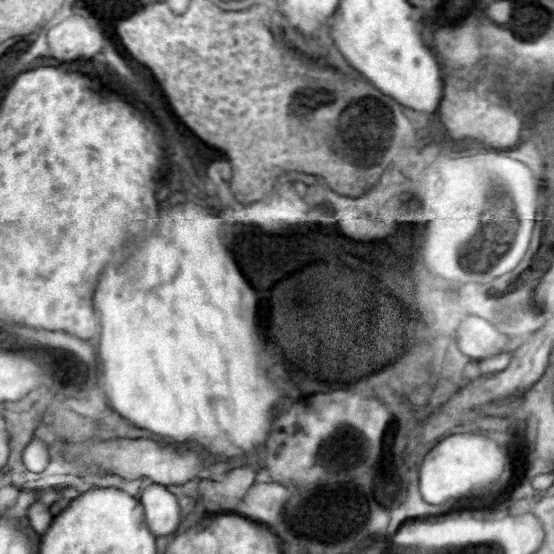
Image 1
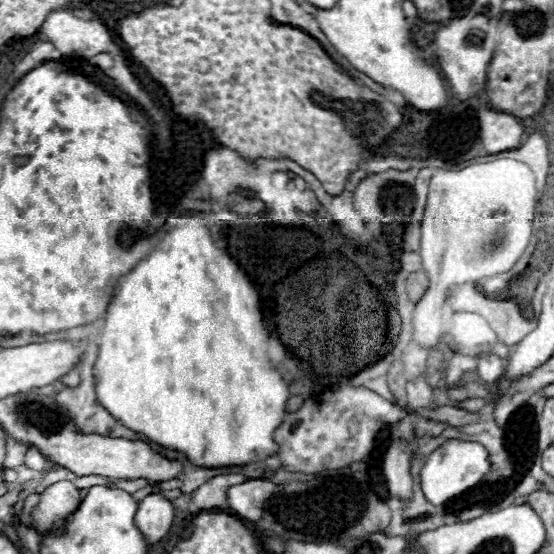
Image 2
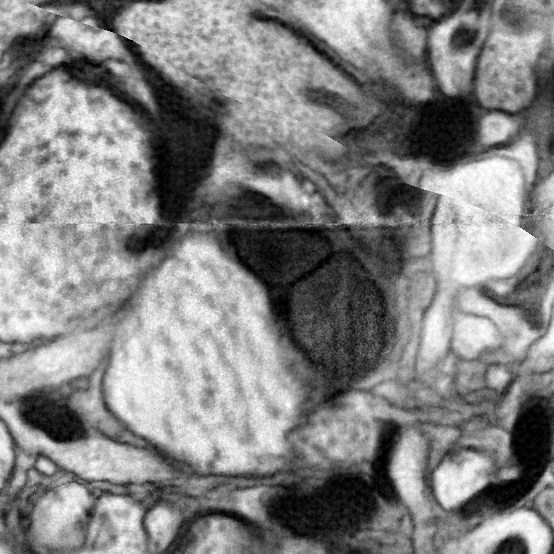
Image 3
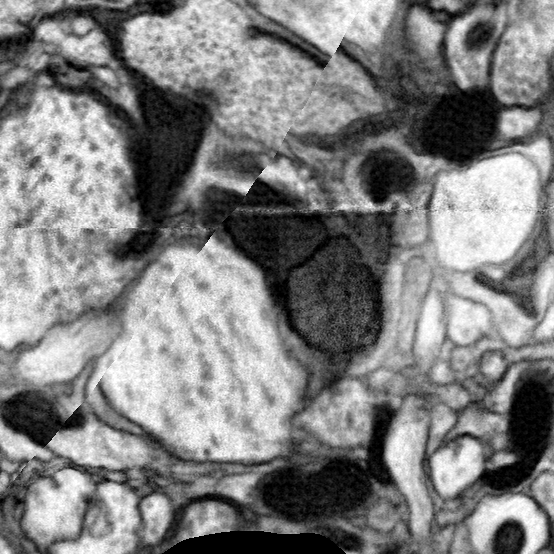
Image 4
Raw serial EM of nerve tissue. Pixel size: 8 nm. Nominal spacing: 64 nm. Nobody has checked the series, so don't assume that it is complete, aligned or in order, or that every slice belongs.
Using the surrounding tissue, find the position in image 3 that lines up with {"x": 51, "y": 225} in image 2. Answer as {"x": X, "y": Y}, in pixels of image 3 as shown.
{"x": 61, "y": 229}

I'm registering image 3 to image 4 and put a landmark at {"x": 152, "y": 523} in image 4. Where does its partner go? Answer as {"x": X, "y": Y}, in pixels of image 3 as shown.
{"x": 156, "y": 536}

